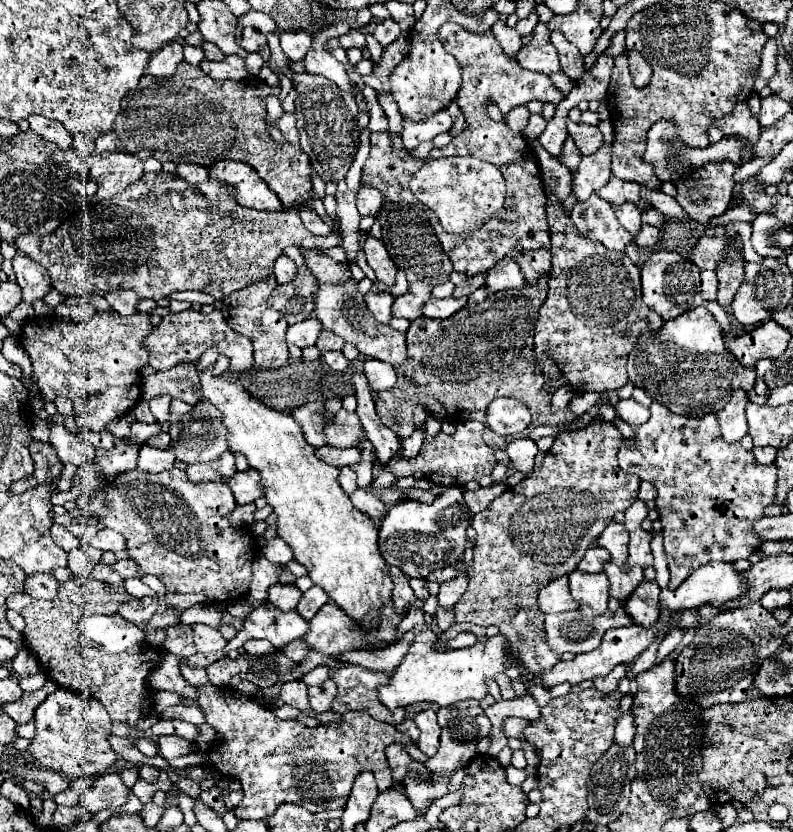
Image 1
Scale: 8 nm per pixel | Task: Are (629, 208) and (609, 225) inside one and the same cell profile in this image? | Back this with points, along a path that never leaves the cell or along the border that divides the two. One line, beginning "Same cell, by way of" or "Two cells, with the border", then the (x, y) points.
Two cells, with the border (611, 204), (613, 212), (616, 214), (618, 221), (620, 221), (620, 223), (624, 226), (624, 229), (627, 229), (635, 238)

